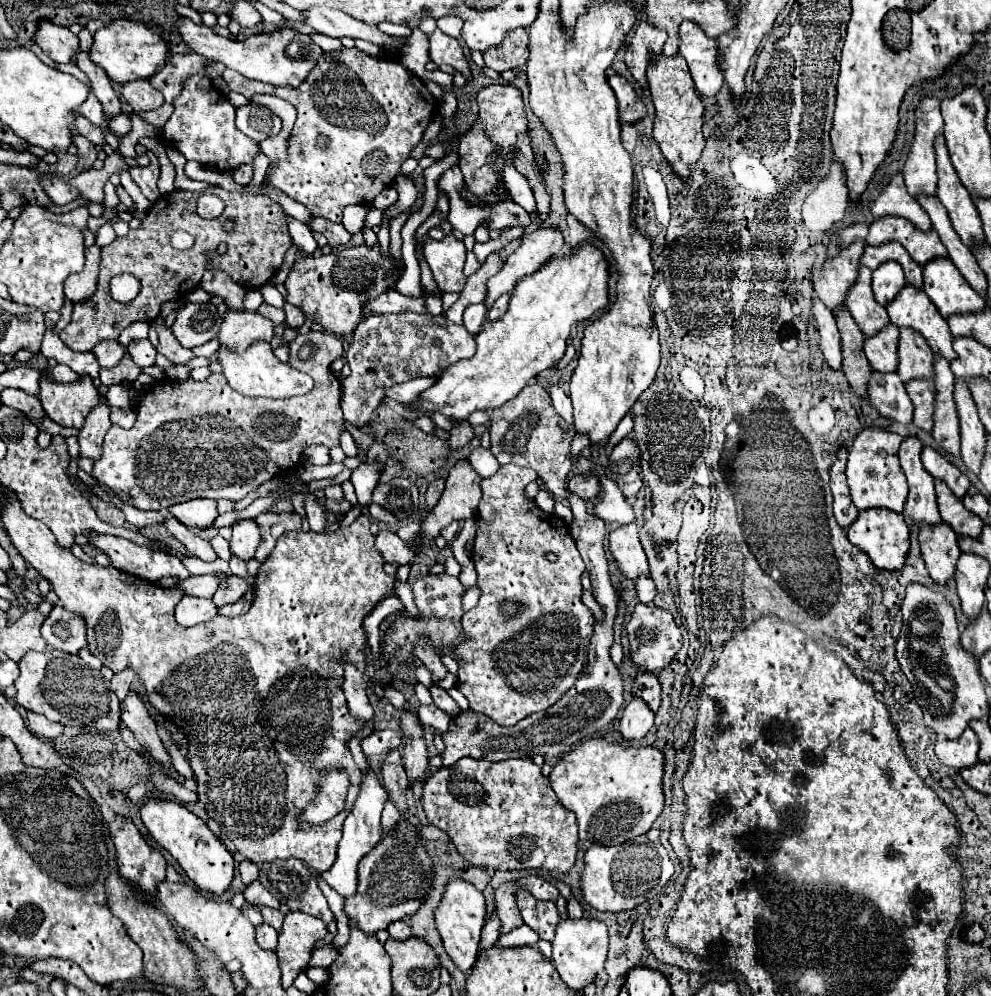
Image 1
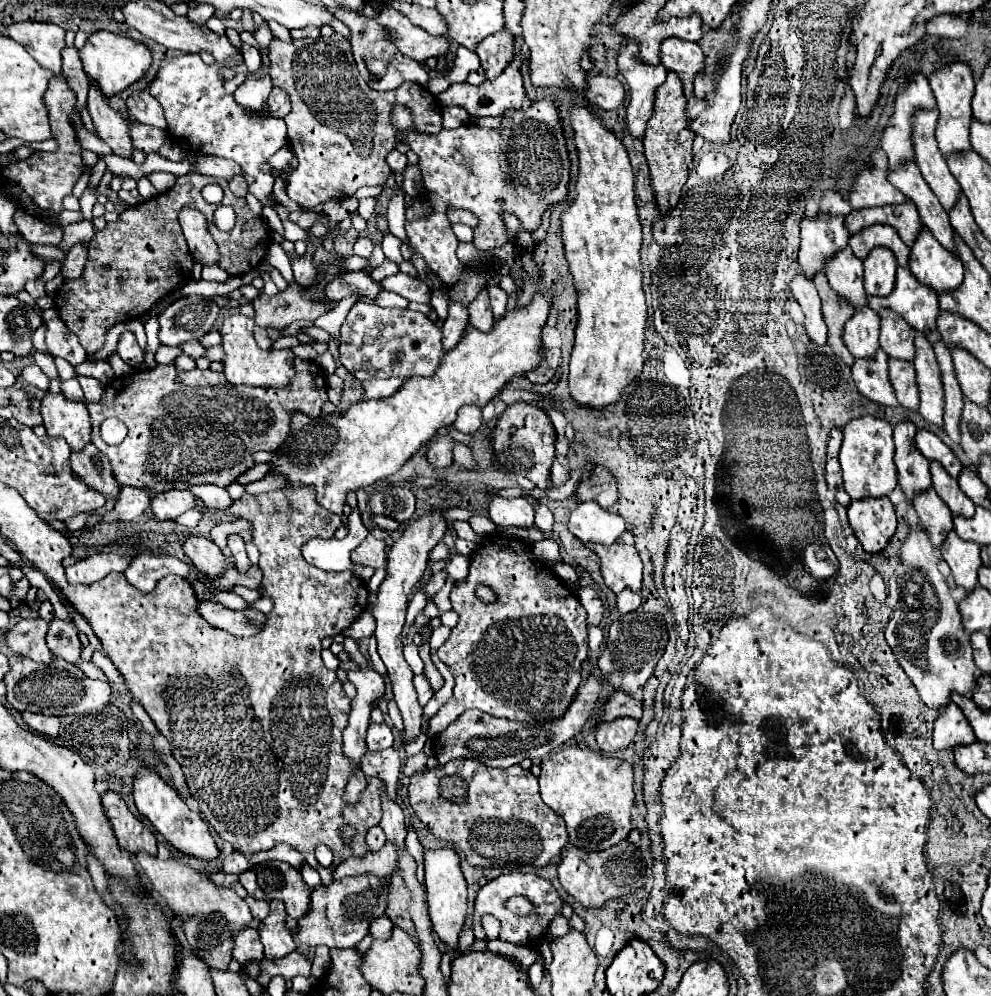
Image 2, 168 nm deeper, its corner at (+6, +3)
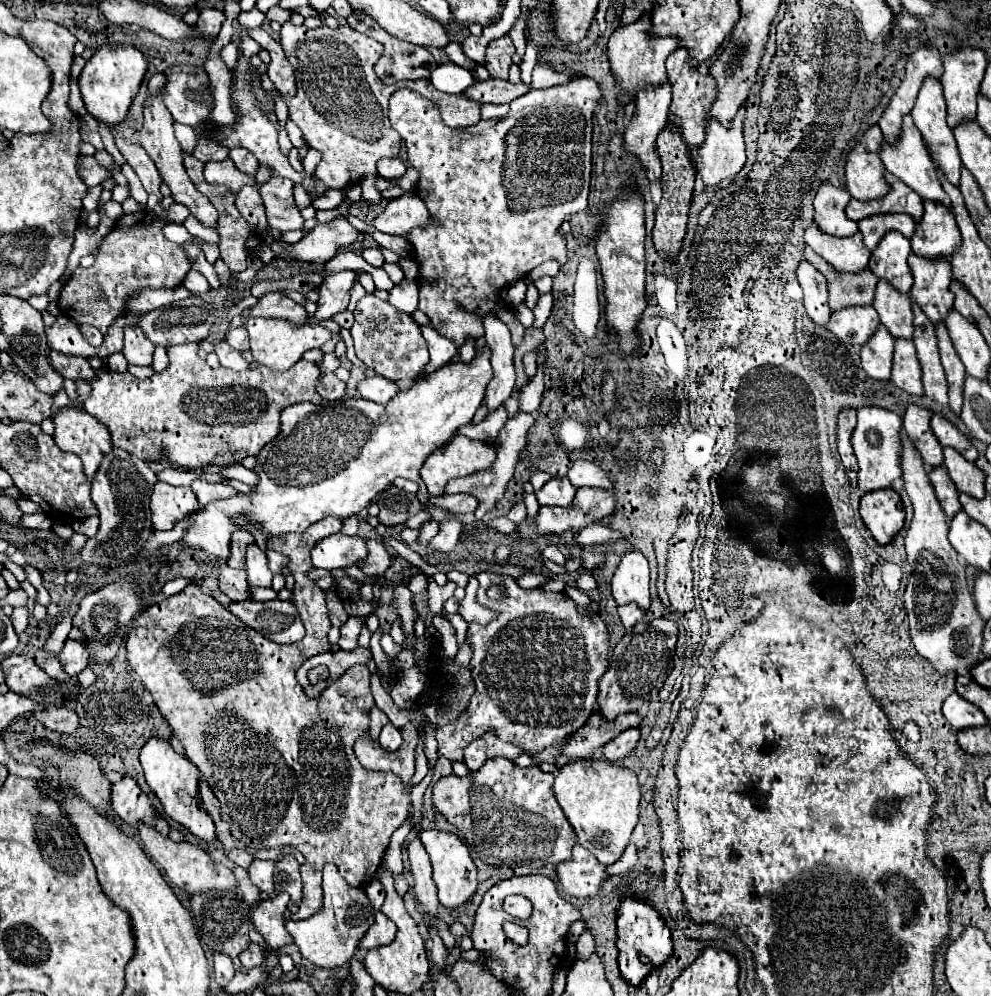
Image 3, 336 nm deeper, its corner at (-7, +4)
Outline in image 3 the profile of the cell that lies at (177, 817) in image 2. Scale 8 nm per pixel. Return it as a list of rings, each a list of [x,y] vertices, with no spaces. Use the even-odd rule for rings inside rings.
[[[150,737],[144,743],[144,747],[140,751],[140,763],[142,763],[142,769],[144,769],[146,781],[148,781],[150,789],[158,795],[158,799],[160,799],[166,815],[170,819],[174,819],[176,823],[184,825],[198,839],[212,841],[216,837],[216,833],[214,833],[214,821],[204,811],[200,795],[198,795],[198,781],[200,781],[198,767],[194,763],[190,763],[190,759],[186,759],[186,755],[176,753],[172,749],[170,741],[158,739],[158,737]]]

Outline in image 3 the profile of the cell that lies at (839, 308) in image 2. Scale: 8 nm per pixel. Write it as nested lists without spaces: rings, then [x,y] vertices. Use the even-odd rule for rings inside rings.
[[[804,247],[804,259],[810,261],[828,281],[828,305],[832,311],[840,311],[852,305],[870,305],[874,299],[874,289],[878,277],[866,269],[858,275],[838,275],[830,263],[826,263],[812,247]]]

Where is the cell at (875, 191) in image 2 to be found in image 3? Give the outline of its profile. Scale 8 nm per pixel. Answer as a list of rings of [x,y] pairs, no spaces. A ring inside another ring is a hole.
[[[872,125],[846,159],[846,191],[858,201],[872,201],[890,189],[884,179],[884,165],[878,157],[884,137],[878,125]]]

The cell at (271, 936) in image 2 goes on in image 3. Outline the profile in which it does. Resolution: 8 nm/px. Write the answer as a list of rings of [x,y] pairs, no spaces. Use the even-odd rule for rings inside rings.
[[[278,893],[276,897],[258,901],[258,905],[254,905],[252,909],[252,925],[272,949],[292,943],[292,937],[284,927],[286,905],[288,905],[288,895]]]

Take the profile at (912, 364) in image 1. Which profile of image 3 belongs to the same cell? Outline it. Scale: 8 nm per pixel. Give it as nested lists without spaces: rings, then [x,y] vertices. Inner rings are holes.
[[[880,279],[874,291],[872,307],[878,311],[880,321],[888,327],[888,331],[894,337],[912,339],[912,333],[914,333],[912,309],[910,309],[910,297],[906,293],[894,291],[890,283]]]

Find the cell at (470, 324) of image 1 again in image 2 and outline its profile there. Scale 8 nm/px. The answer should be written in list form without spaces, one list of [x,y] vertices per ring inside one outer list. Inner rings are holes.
[[[449,300],[449,312],[451,314],[447,316],[447,320],[443,324],[443,346],[445,346],[445,350],[451,350],[461,340],[461,336],[467,328],[469,320],[465,314],[461,314],[463,312],[461,308],[463,306],[459,306],[459,302]]]

